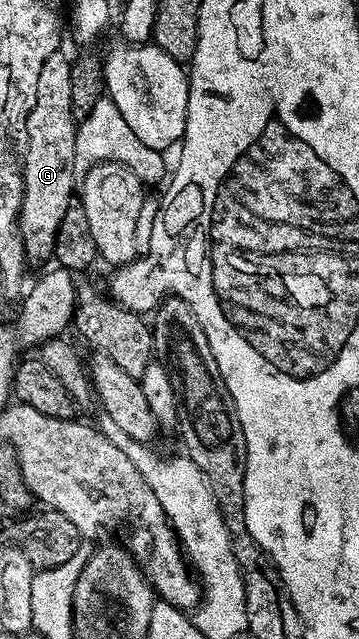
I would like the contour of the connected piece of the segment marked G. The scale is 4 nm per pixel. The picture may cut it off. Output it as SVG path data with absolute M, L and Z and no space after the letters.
M56 52L41 64L41 72L37 76L37 100L33 100L33 112L29 112L29 140L27 141L27 151L25 152L25 164L23 165L23 199L21 200L21 212L19 213L19 235L25 244L25 252L32 263L43 262L46 258L50 259L55 252L55 241L57 240L57 228L61 228L61 220L65 217L65 212L73 204L71 193L77 190L77 167L75 165L75 131L77 129L77 120L73 116L73 84L71 83L71 63L70 57L66 58L63 52Z

